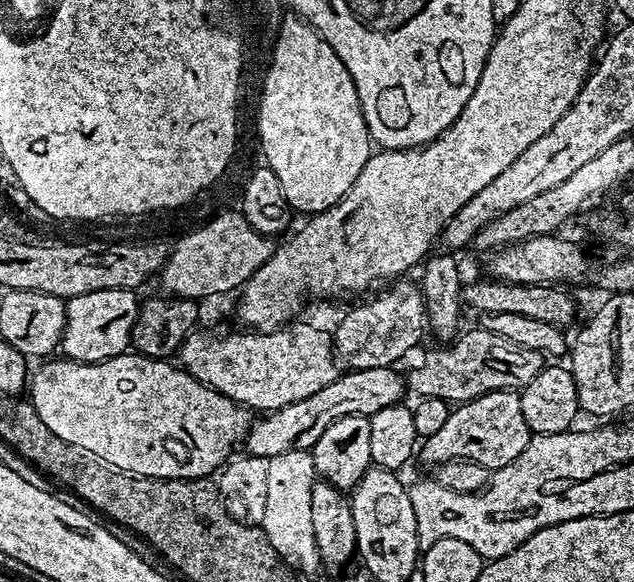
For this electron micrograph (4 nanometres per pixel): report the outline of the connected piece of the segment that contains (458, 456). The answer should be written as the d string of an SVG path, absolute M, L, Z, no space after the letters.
M493 391L467 403L455 406L448 422L421 444L420 459L433 465L454 460L476 462L491 469L507 467L530 443L532 432L520 409L520 394L516 391Z

